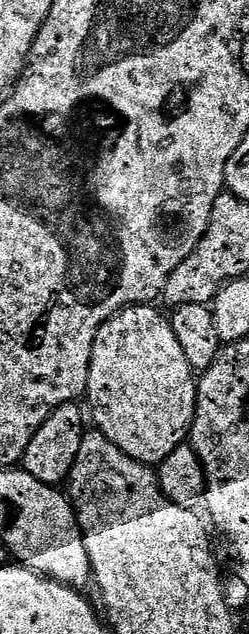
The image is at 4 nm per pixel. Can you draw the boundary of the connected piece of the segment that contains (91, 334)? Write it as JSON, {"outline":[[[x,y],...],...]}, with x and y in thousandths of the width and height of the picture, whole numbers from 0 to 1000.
{"outline":[[[538,476],[490,478],[482,483],[410,494],[378,506],[349,527],[349,541],[337,544],[333,555],[353,563],[349,573],[333,580],[333,601],[317,614],[317,632],[341,642],[341,656],[373,667],[373,675],[394,689],[422,694],[426,699],[482,708],[506,719],[526,721],[570,735],[639,735],[667,722],[695,716],[723,703],[747,699],[747,691],[771,675],[779,674],[779,653],[783,653],[783,628],[791,617],[783,615],[779,604],[787,596],[783,580],[775,584],[743,555],[727,550],[727,543],[711,538],[715,525],[695,519],[679,508],[671,508],[659,494],[639,487],[622,487],[606,479],[562,479]]]}

